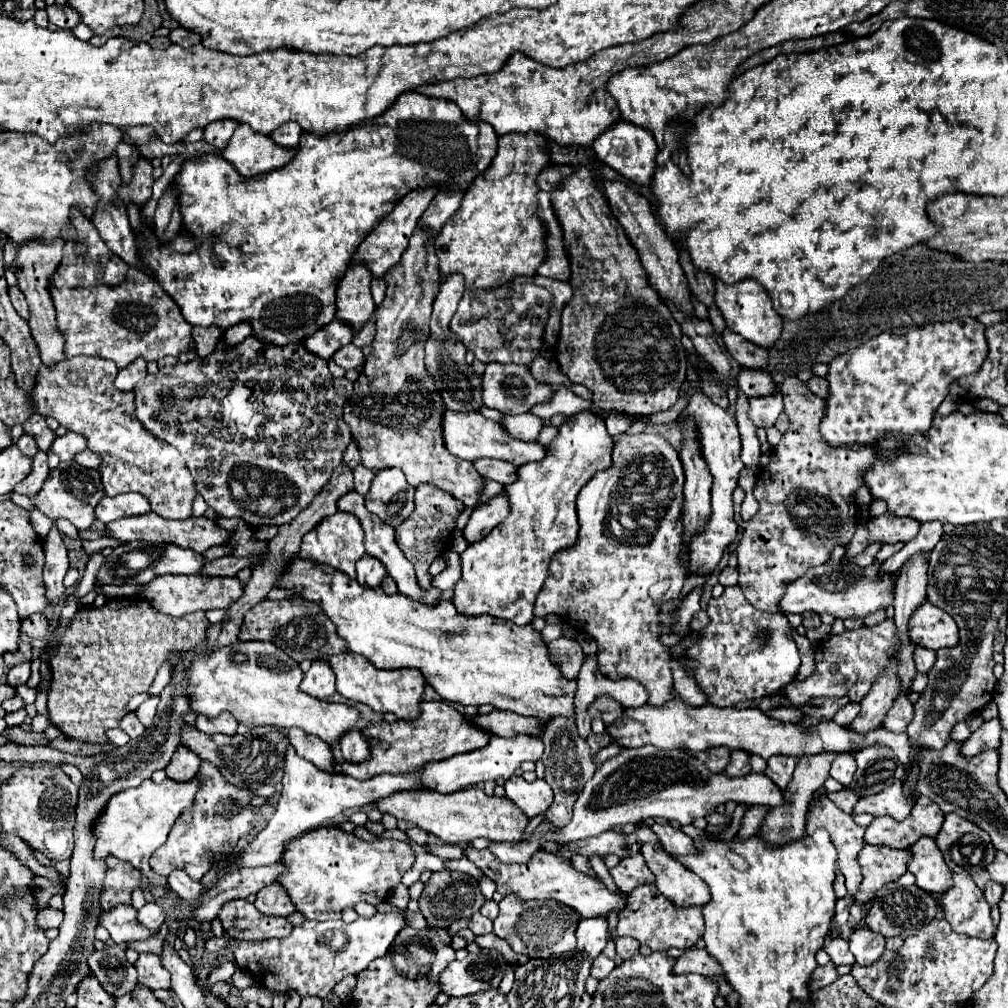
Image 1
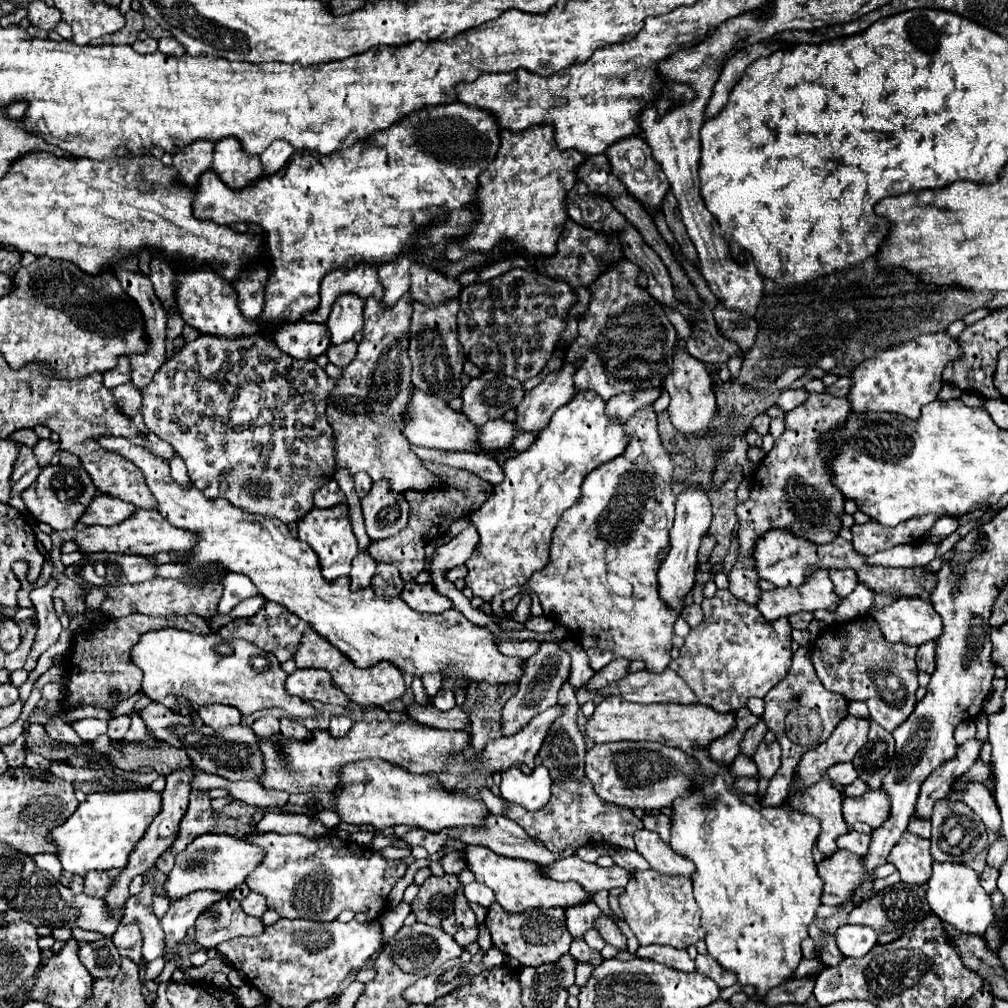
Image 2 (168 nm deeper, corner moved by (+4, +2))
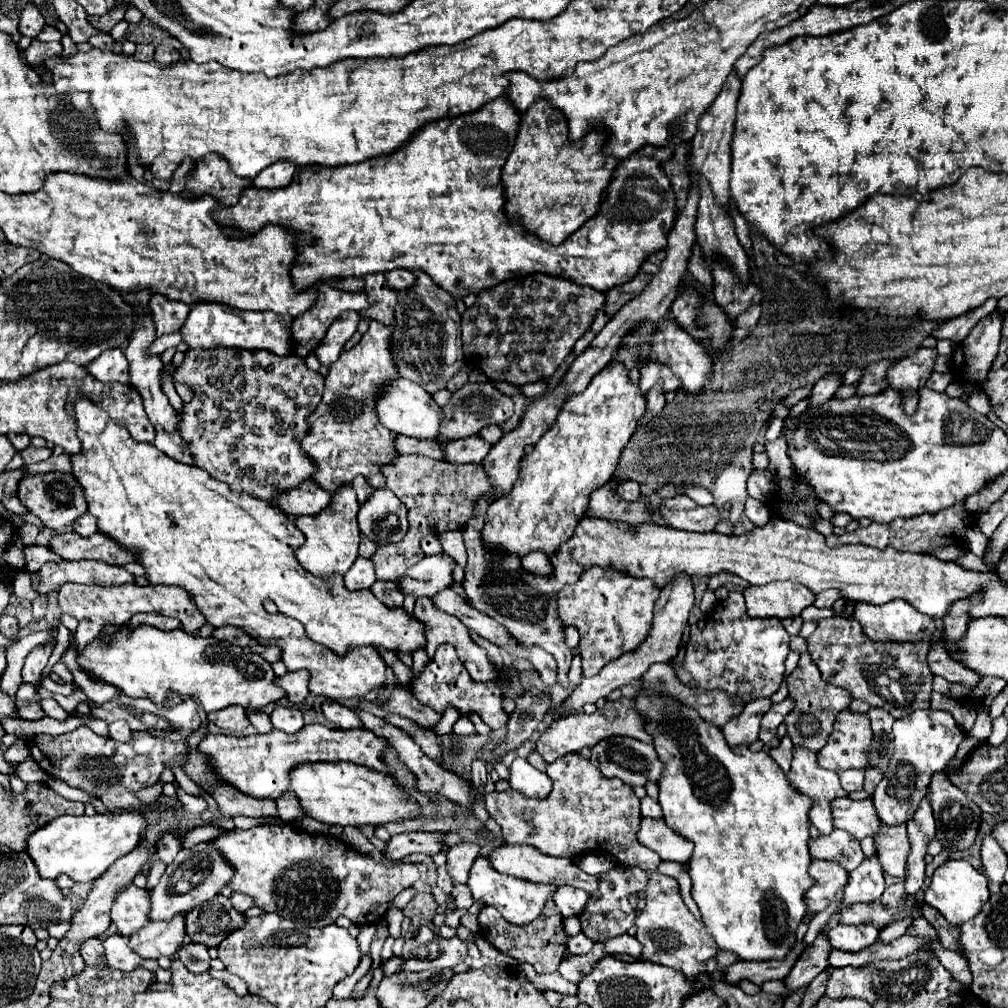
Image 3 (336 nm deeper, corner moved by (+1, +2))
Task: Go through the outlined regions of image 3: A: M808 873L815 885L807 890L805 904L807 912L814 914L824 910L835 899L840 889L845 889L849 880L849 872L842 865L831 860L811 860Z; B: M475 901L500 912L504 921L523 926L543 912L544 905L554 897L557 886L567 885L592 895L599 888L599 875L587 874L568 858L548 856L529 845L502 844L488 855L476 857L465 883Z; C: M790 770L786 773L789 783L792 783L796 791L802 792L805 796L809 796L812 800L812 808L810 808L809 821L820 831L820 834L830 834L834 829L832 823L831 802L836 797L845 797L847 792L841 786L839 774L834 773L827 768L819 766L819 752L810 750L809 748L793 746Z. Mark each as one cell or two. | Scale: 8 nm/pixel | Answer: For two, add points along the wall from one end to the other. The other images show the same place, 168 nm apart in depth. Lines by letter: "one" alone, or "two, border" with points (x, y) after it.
A: one
B: two, border (486, 856), (489, 863), (502, 873), (508, 873), (530, 882), (550, 884), (556, 887)
C: one

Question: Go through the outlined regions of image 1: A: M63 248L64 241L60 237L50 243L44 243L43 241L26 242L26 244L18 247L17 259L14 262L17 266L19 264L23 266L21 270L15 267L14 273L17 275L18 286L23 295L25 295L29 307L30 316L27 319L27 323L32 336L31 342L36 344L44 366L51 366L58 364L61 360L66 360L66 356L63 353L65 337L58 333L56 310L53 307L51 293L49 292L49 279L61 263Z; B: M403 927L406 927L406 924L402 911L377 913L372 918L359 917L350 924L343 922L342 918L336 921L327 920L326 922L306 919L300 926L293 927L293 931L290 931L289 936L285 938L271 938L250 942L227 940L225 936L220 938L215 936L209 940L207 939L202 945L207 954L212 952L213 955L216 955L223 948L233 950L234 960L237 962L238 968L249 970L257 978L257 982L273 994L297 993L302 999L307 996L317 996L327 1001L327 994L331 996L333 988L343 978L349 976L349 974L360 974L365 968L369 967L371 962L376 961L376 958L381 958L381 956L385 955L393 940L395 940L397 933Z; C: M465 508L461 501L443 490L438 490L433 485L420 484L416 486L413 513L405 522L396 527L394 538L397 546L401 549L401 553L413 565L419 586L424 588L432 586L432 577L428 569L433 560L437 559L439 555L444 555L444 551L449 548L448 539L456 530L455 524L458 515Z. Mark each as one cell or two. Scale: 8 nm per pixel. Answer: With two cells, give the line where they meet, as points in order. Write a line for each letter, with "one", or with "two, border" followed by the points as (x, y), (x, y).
A: one
B: one
C: one

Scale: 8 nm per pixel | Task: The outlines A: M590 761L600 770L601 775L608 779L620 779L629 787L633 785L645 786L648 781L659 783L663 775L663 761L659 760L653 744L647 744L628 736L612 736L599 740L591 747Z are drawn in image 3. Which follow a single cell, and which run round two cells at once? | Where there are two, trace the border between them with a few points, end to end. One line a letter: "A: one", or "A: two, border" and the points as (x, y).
A: one

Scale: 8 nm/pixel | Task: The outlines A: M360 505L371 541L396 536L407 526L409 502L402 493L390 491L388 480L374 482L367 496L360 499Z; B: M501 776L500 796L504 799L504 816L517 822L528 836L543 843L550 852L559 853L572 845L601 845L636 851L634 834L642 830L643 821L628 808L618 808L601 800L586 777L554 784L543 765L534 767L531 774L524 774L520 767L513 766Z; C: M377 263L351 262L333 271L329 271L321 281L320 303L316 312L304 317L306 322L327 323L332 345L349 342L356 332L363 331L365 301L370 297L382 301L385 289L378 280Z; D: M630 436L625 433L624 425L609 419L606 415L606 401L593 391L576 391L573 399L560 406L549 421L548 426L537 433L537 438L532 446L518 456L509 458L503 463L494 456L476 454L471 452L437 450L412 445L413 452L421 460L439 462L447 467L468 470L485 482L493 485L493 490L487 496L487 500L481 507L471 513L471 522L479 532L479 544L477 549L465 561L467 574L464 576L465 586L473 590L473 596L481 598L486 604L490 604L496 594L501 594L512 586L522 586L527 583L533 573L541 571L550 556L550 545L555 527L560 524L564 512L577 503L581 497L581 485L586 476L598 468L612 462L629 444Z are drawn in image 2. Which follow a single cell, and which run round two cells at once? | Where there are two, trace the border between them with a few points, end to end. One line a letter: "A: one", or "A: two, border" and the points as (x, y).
A: one
B: two, border (554, 784), (551, 787), (548, 799), (536, 810), (530, 810), (519, 804), (504, 801)
C: two, border (365, 299), (352, 291), (342, 292), (331, 304), (327, 322)
D: two, border (502, 463), (501, 467), (504, 477), (494, 487)

